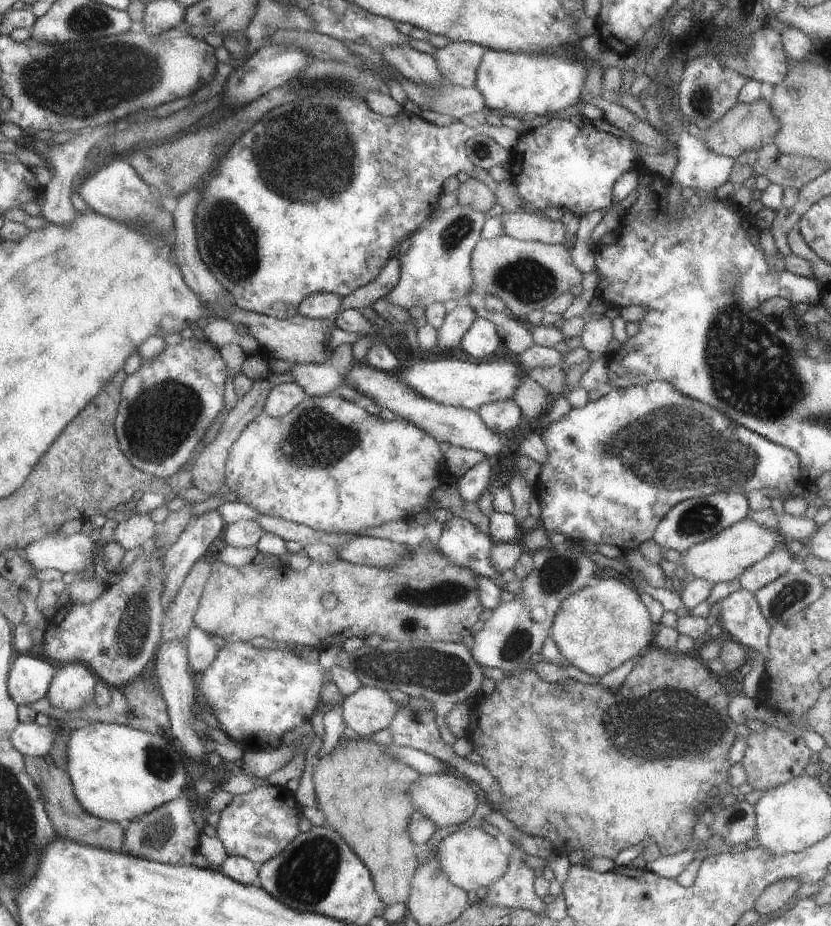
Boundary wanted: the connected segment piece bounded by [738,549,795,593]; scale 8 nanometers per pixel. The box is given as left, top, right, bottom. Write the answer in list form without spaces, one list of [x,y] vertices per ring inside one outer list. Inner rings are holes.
[[[776,549],[738,576],[740,586],[754,593],[794,568],[793,556],[788,551]]]

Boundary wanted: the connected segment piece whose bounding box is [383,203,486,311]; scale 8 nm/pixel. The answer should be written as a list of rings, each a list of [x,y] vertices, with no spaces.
[[[458,203],[449,210],[439,210],[437,206],[429,217],[430,222],[422,230],[418,230],[416,234],[412,234],[410,238],[407,238],[406,248],[398,258],[401,264],[398,282],[388,294],[383,296],[390,304],[407,311],[414,308],[414,306],[426,308],[434,303],[461,299],[472,292],[471,289],[473,288],[471,254],[481,239],[481,230],[486,222],[486,214]]]

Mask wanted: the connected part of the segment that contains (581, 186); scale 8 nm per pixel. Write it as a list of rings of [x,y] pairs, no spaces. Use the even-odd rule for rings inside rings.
[[[606,118],[600,120],[587,120],[582,126],[576,126],[570,119],[551,119],[546,124],[541,125],[532,130],[526,130],[524,134],[518,139],[518,142],[514,145],[514,148],[510,150],[510,156],[508,162],[510,163],[509,172],[513,177],[513,184],[516,185],[516,190],[518,196],[522,201],[522,204],[526,207],[526,210],[538,210],[536,214],[540,214],[547,206],[555,206],[556,208],[561,208],[562,210],[570,212],[585,214],[592,211],[604,210],[606,206],[610,206],[613,201],[612,187],[617,183],[617,180],[626,174],[626,171],[634,170],[638,167],[640,163],[640,158],[636,154],[636,146],[638,142],[634,141],[629,135],[624,131],[614,126]]]

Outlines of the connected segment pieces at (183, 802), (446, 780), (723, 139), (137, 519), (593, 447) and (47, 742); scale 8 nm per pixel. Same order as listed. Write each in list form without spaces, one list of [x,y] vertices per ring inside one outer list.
[[[187,789],[174,800],[126,823],[125,839],[118,852],[171,865],[192,865],[201,837],[201,832],[196,829],[192,818],[194,814],[190,801],[193,798],[191,789]]]
[[[451,773],[439,775],[420,775],[417,782],[411,787],[411,799],[415,810],[426,815],[439,829],[452,824],[460,824],[467,821],[474,810],[478,808],[478,791],[472,782],[466,782],[464,778],[458,778]]]
[[[762,97],[753,103],[738,101],[728,112],[718,117],[718,120],[715,120],[710,127],[703,130],[698,137],[704,141],[708,150],[736,160],[743,152],[758,150],[764,144],[770,144],[778,127],[776,117],[771,113],[769,100]]]
[[[134,512],[127,520],[118,523],[111,540],[121,544],[127,551],[147,544],[156,530],[157,524],[148,513]]]
[[[652,381],[642,386],[629,387],[628,389],[611,389],[603,397],[595,401],[588,401],[582,408],[573,408],[562,418],[552,421],[540,432],[541,439],[546,447],[546,458],[541,462],[541,469],[536,484],[533,486],[534,496],[540,504],[540,524],[551,534],[557,532],[564,534],[568,539],[575,542],[590,540],[593,543],[614,544],[622,551],[636,550],[641,543],[653,538],[654,531],[664,515],[675,505],[683,500],[715,494],[718,492],[729,493],[730,491],[748,494],[754,489],[778,488],[781,491],[793,489],[800,484],[800,459],[799,456],[789,448],[770,442],[767,438],[750,431],[740,430],[740,434],[714,434],[722,432],[732,424],[730,418],[720,414],[718,410],[694,402],[692,398],[686,398],[680,394],[669,382]]]
[[[32,721],[29,723],[19,722],[10,735],[12,746],[23,755],[46,756],[53,749],[54,741],[57,740],[55,725],[39,725]]]

